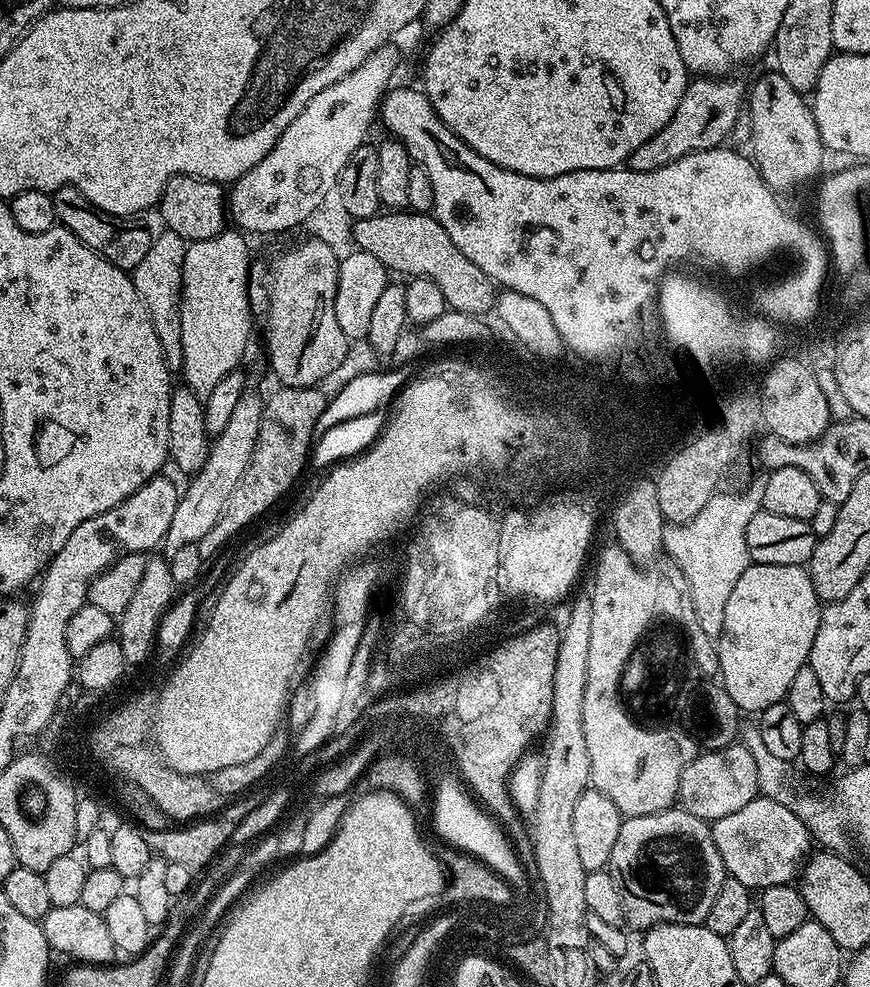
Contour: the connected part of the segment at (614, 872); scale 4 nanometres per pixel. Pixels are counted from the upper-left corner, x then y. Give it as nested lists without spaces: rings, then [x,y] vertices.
[[[679,806],[658,814],[621,819],[606,871],[614,878],[614,886],[618,886],[627,927],[639,930],[659,924],[704,924],[706,914],[710,914],[710,905],[714,898],[718,898],[718,890],[722,890],[722,882],[726,878],[722,854],[718,854],[718,846],[714,846],[711,823],[694,818],[694,814]]]

